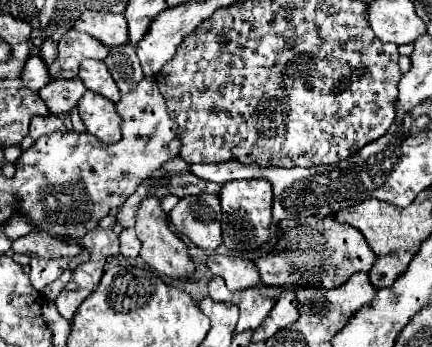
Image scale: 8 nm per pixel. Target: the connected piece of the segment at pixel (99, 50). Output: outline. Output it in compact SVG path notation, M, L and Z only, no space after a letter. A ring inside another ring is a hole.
M76 29L68 31L68 35L62 37L58 43L58 57L50 65L52 79L78 77L78 67L88 57L90 59L106 59L108 47L102 47L98 43L98 39L94 39L92 35L78 33Z

